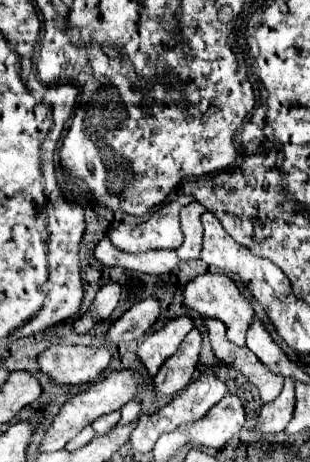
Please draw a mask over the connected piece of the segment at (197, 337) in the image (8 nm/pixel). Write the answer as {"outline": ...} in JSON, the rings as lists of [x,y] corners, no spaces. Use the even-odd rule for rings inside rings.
{"outline":[[[195,327],[185,341],[181,341],[177,353],[165,361],[165,365],[155,375],[155,387],[161,395],[173,395],[185,389],[195,373],[201,353],[201,331]]]}

